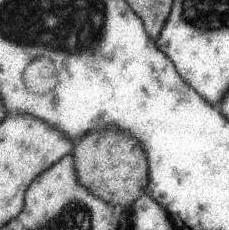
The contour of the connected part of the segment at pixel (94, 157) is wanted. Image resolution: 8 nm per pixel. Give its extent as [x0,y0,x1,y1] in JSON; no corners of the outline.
[71,129,147,208]

